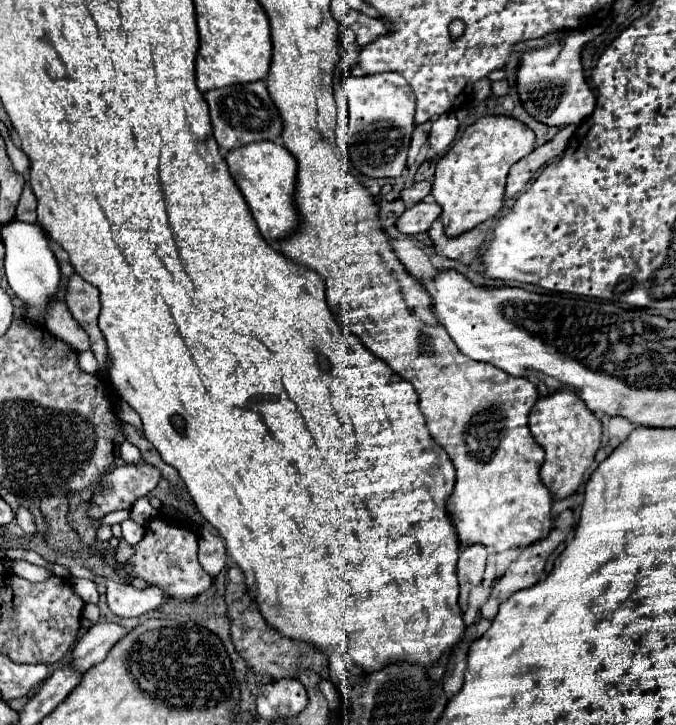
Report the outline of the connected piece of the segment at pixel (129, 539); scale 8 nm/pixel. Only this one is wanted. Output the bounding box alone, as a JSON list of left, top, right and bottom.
[122,519,144,545]

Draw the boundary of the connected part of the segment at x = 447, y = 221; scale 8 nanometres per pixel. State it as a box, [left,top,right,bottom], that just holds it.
[432,115,534,237]

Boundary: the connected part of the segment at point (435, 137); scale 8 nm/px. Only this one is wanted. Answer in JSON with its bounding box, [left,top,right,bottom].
[430,113,458,151]

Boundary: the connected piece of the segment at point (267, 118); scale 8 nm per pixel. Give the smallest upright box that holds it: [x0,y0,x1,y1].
[204,81,282,151]

